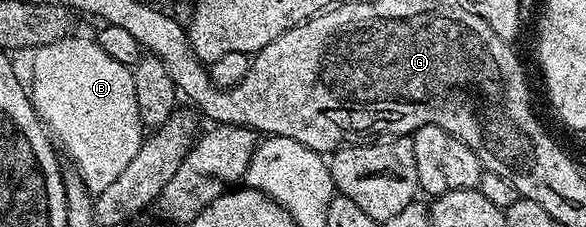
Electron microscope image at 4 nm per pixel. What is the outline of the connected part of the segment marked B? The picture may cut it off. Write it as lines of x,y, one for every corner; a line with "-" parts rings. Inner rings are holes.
71,34
65,40
57,40
51,44
45,44
39,48
33,49
34,65
30,68
30,80
28,79
28,91
31,100
34,101
34,108
38,111
38,117
47,129
52,133
53,139
60,145
61,151
70,155
73,171
80,174
80,178
84,182
84,186
91,194
103,192
112,181
128,167
128,162
132,162
132,158
136,158
136,150
140,150
144,139
144,129
142,127
142,119
140,118
140,110
136,110
136,86
132,82
132,71
127,65
116,62
116,58
110,58
93,39
81,40
78,34

